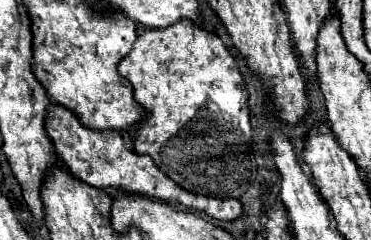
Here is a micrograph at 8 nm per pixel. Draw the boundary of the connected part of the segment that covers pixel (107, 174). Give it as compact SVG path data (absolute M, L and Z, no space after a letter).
M49 105L47 119L45 119L45 131L49 139L53 141L53 149L57 157L65 163L65 167L71 171L73 177L79 181L99 187L99 189L123 189L129 193L141 193L151 199L161 199L167 203L181 203L185 207L203 211L215 219L233 221L241 215L241 203L237 199L213 199L205 195L193 195L185 191L183 187L177 187L169 177L165 177L155 163L149 157L141 157L133 151L133 139L127 131L93 131L79 123L79 119L61 105Z

